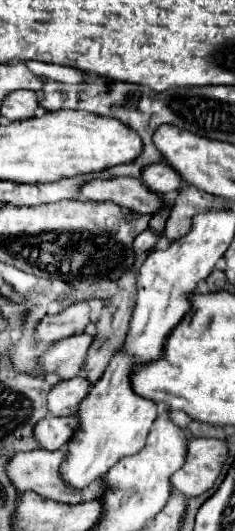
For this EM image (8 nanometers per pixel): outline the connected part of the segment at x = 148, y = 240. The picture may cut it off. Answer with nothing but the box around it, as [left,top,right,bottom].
[134,230,160,256]

